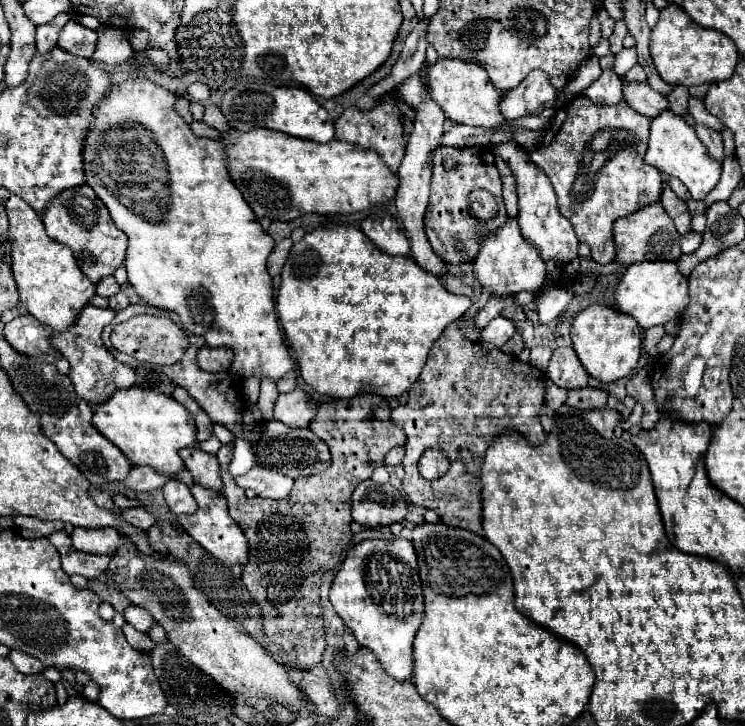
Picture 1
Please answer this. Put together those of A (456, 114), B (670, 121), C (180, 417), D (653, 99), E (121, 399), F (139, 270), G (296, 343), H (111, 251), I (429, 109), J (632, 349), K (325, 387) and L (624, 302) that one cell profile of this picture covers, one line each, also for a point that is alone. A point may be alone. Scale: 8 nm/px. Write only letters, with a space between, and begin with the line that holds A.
A
B
C E
D
F
G K
H
I
J
L

